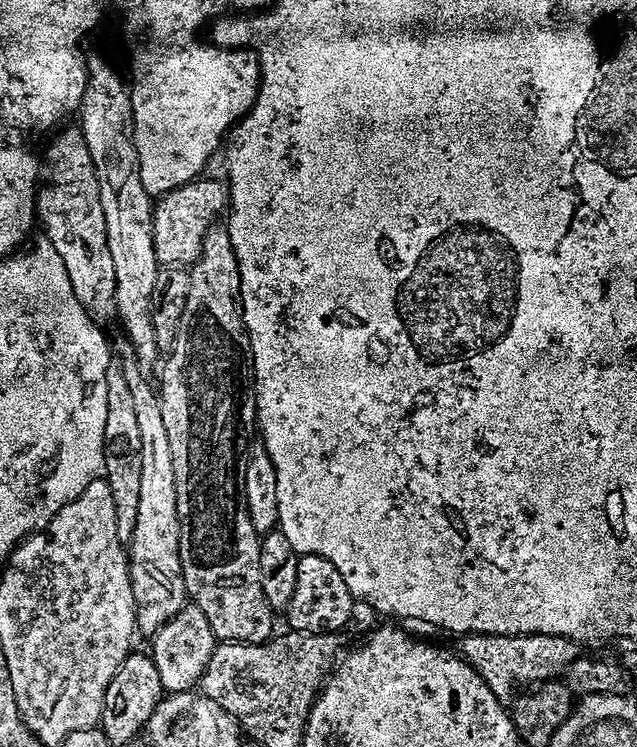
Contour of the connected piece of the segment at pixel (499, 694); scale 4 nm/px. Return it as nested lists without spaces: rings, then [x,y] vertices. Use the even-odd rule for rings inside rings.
[[[474,632],[461,635],[459,640],[459,655],[467,660],[469,668],[484,679],[493,697],[501,702],[511,701],[525,686],[557,679],[569,664],[576,661],[578,655],[577,641],[567,636],[551,636],[541,632],[525,632],[522,636],[489,636],[486,632]]]

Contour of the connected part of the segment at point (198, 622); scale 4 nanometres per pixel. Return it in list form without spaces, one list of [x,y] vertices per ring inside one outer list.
[[[185,606],[173,620],[163,624],[151,640],[150,655],[154,666],[158,666],[158,678],[162,678],[162,686],[168,694],[195,689],[199,685],[210,662],[210,654],[218,643],[210,622],[206,622],[206,614],[195,606]]]

